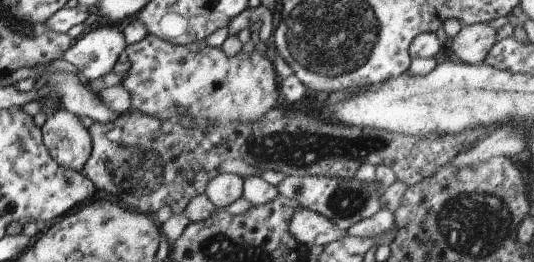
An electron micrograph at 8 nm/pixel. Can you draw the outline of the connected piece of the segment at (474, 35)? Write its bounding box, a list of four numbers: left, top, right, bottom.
[447,23,496,64]

